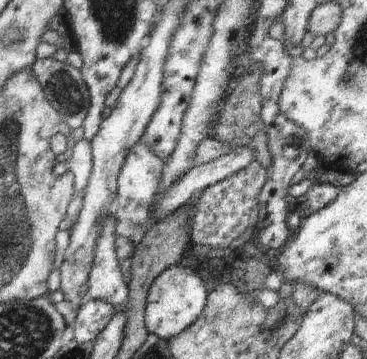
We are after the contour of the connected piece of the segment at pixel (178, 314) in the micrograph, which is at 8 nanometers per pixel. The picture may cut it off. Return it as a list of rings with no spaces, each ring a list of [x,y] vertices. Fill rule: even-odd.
[[[171,265],[167,267],[148,290],[144,312],[145,326],[149,333],[168,341],[181,334],[201,316],[207,304],[208,291],[199,272],[187,267]]]

